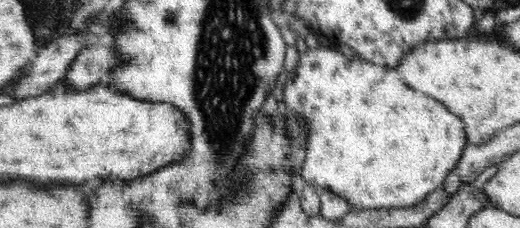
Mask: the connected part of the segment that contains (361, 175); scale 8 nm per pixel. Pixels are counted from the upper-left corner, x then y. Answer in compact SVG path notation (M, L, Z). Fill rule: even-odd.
M323 46L308 48L306 52L300 54L295 70L285 80L282 100L283 109L288 109L288 112L294 114L296 118L301 118L303 122L307 122L307 130L309 130L307 134L302 136L303 153L299 166L300 182L310 185L309 181L312 181L312 184L319 186L319 189L330 189L331 192L344 198L353 209L357 210L409 208L409 206L419 204L421 200L425 200L428 194L431 194L443 184L449 171L453 170L453 167L458 163L464 146L467 144L466 124L461 124L461 119L455 114L451 114L451 111L444 104L440 102L437 104L436 100L435 102L433 102L432 98L429 100L427 96L423 96L422 92L415 92L415 90L407 88L405 84L401 84L401 80L399 80L395 70L385 70L385 68L375 66L375 63L371 64L369 61L353 62L353 60L349 60L349 64L341 64L341 52L334 47L331 47L329 52L325 52L325 47Z

